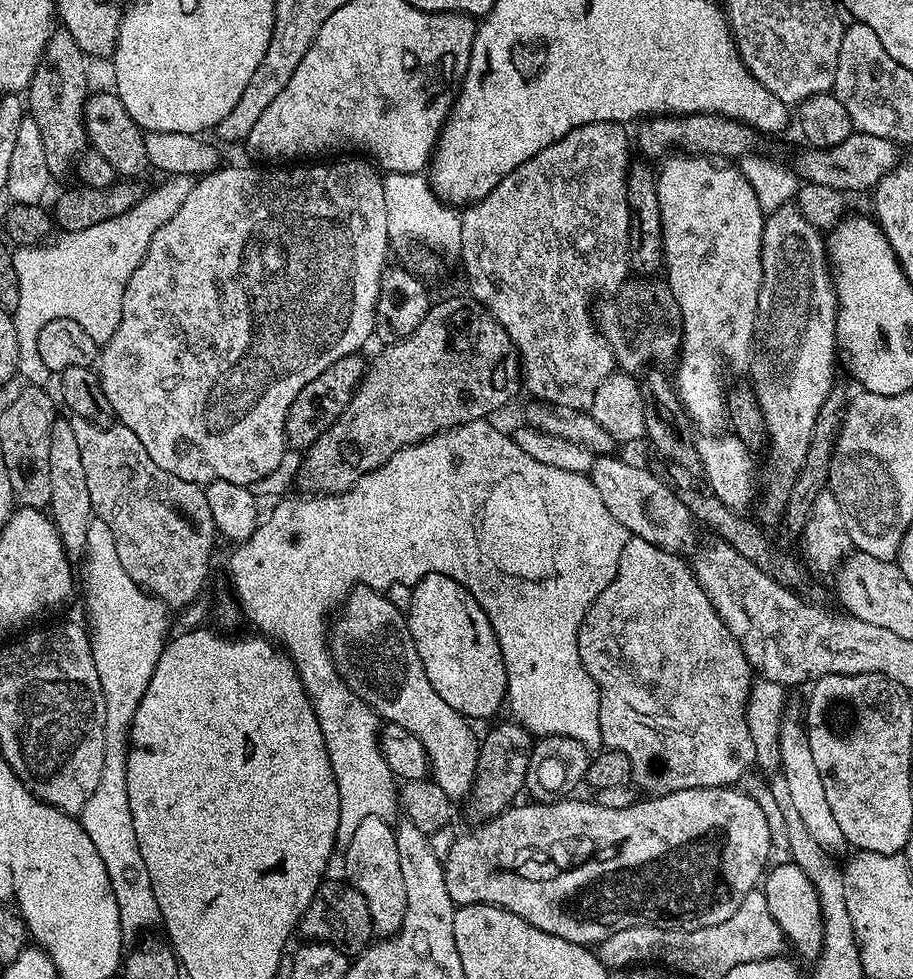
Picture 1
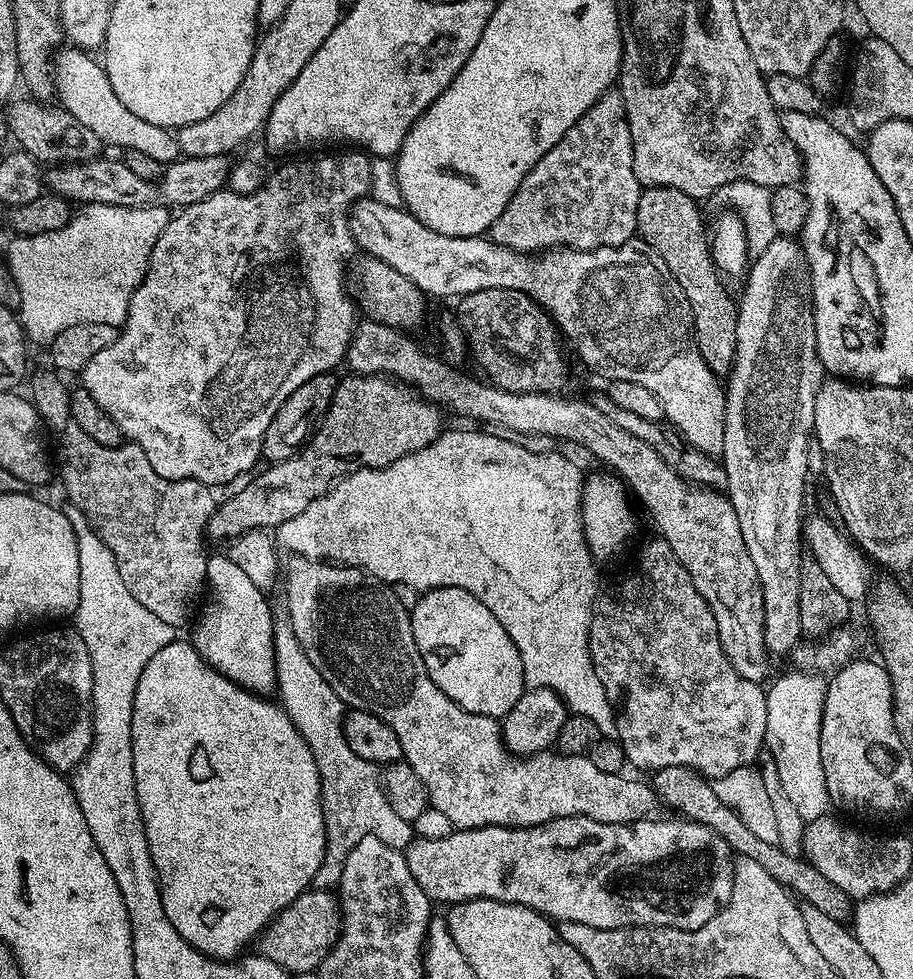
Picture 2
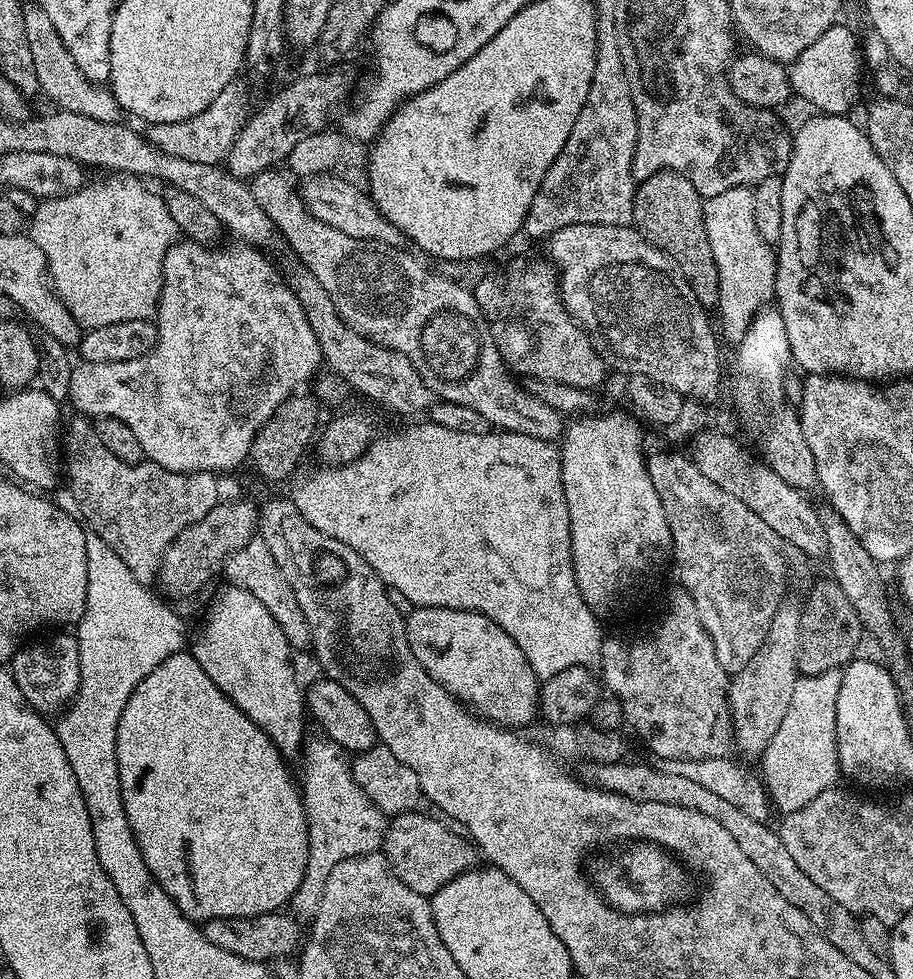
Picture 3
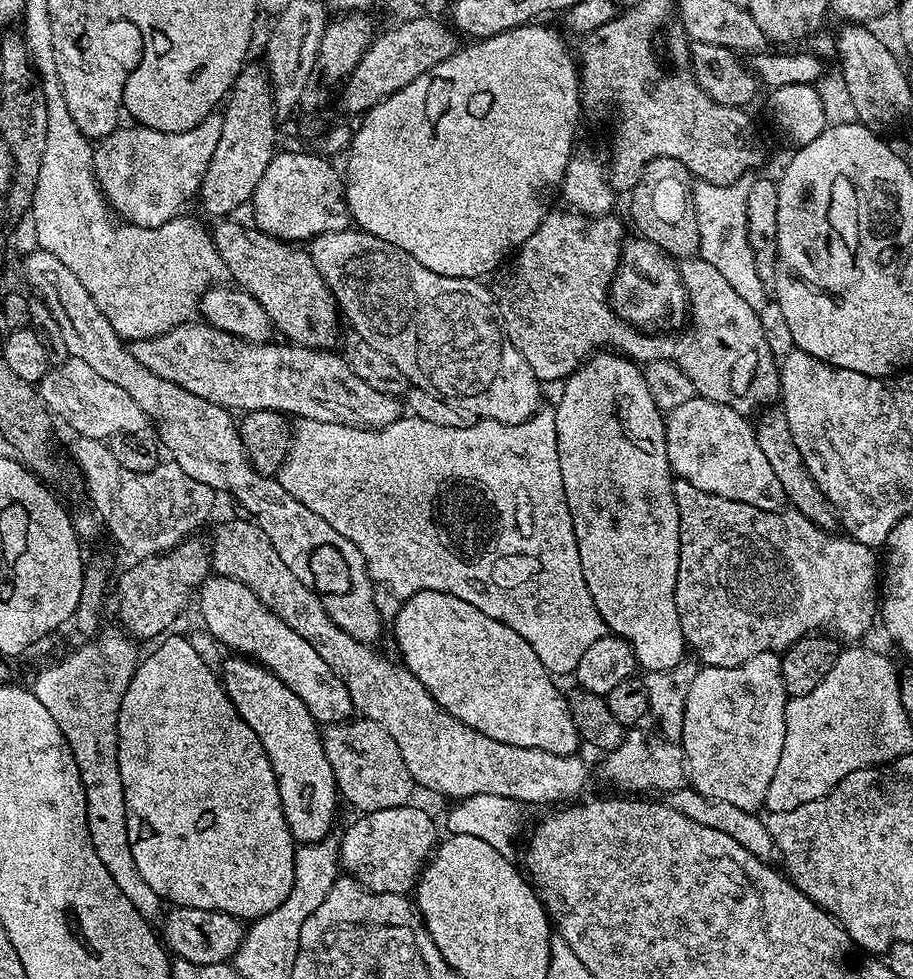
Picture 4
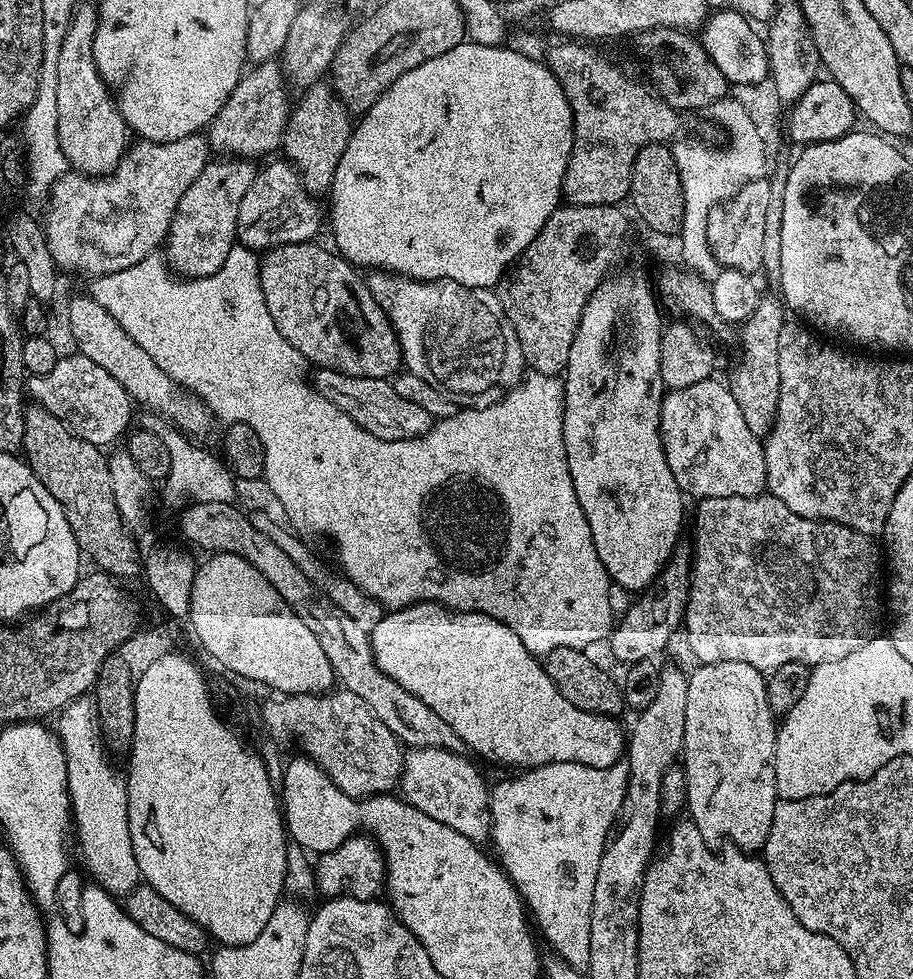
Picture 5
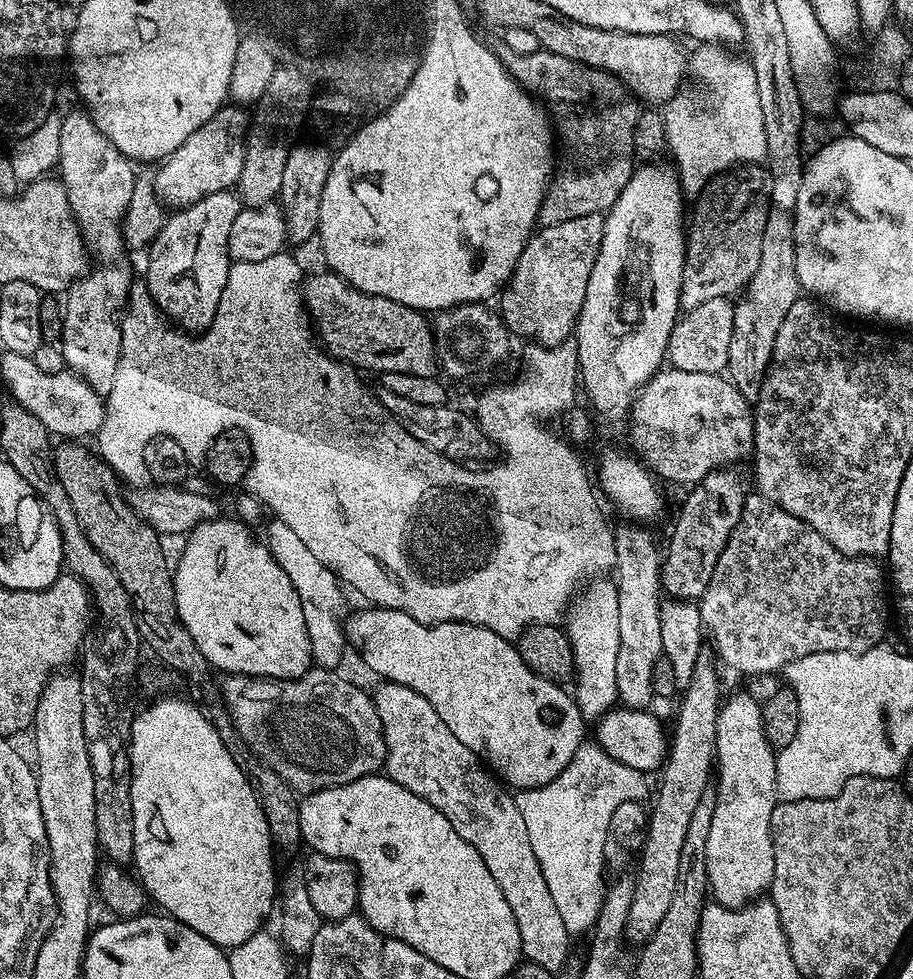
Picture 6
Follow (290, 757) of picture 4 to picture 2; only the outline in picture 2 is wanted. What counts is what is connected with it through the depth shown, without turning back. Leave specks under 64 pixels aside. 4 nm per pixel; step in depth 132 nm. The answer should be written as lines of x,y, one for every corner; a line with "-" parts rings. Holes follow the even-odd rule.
222,552
209,555
205,589
202,607
191,625
190,643
206,663
238,686
257,694
271,693
276,687
276,628
263,589
256,587
243,569

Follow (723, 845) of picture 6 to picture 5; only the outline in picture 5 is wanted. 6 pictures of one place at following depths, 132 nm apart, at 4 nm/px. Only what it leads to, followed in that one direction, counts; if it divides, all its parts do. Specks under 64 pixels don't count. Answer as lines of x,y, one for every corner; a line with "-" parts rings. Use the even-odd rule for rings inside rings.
714,662
696,666
688,676
686,688
682,767
687,815
698,826
704,840
728,840
724,842
749,854
759,853
763,849
774,822
774,806
778,799
776,767
772,761
776,756
778,720
773,716
766,698
767,685
765,673
746,662

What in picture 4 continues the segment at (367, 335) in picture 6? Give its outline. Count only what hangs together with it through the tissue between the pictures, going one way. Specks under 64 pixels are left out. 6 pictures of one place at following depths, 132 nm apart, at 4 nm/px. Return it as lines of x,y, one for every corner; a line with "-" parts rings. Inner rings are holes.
232,218
221,219
217,223
220,225
210,232
227,275
232,275
237,280
233,281
252,295
262,310
266,310
269,325
275,331
277,328
285,341
301,344
304,348
335,349
341,339
342,316
328,283
312,260
311,251
304,249
303,252
300,249
303,247
295,243
277,240
255,226
243,228
234,221

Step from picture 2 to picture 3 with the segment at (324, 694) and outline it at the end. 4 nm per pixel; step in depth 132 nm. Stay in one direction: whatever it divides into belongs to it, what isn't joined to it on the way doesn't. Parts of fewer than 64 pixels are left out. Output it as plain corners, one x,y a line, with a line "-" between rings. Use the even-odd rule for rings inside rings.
316,734
313,740
311,737
305,743
303,756
302,795
308,823
308,857
306,874
298,890
294,890
290,908
297,917
311,918
318,910
318,902
322,902
322,890
326,890
326,882
334,866
338,866
338,862
346,862
346,858
375,852
385,843
386,816
378,806
374,806
374,802
370,802
370,798
366,798
358,782
354,782
349,757
333,740

